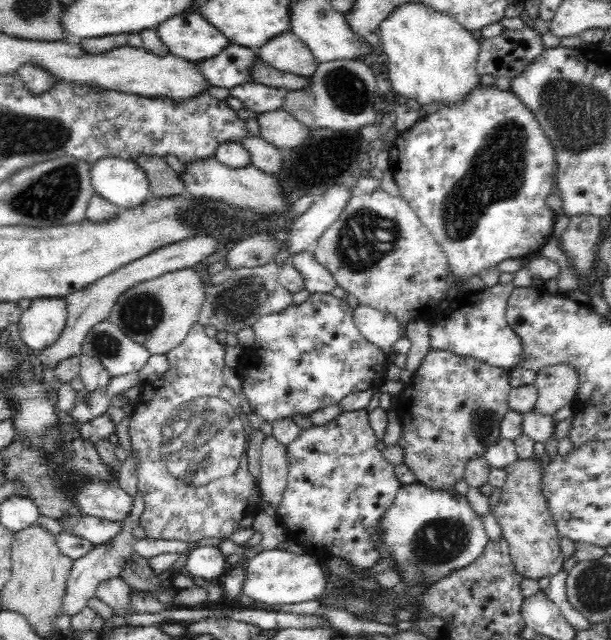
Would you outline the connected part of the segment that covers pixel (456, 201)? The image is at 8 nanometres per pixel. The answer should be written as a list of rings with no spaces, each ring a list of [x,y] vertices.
[[[493,84],[491,86],[478,86],[464,99],[457,100],[456,103],[449,106],[442,106],[434,114],[421,118],[414,126],[399,133],[389,148],[388,168],[392,170],[394,180],[402,192],[403,198],[409,202],[422,225],[432,234],[446,253],[451,276],[460,278],[465,283],[468,278],[475,277],[476,272],[480,272],[482,268],[492,268],[506,258],[518,259],[522,256],[536,255],[537,251],[553,236],[553,227],[557,216],[546,203],[546,198],[550,194],[556,193],[556,182],[554,182],[556,164],[556,154],[551,141],[532,110],[528,109],[528,106],[524,105],[516,97],[516,94],[510,90],[500,90]]]

